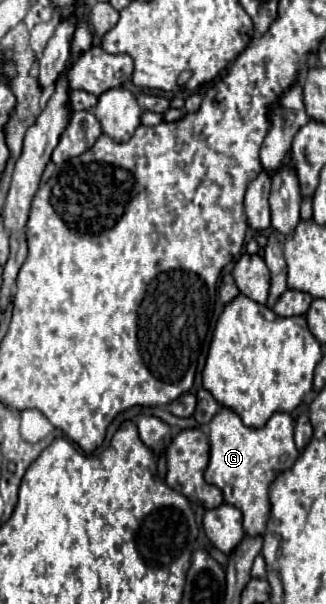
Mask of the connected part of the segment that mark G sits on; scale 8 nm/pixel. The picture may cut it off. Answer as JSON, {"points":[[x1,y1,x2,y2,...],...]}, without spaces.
{"points":[[221,407,219,413,209,421,207,433,211,443,211,459,205,469,205,481,217,485,225,501,241,509,247,535,263,535,271,511,269,485,281,471,285,471,285,465,293,465,299,457,293,441,291,415,273,413,263,427,247,427,233,409]]}

